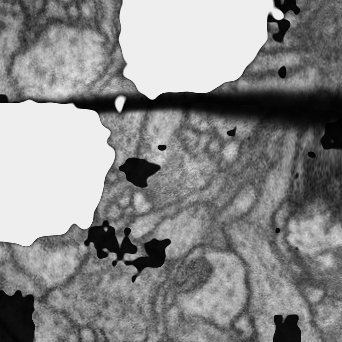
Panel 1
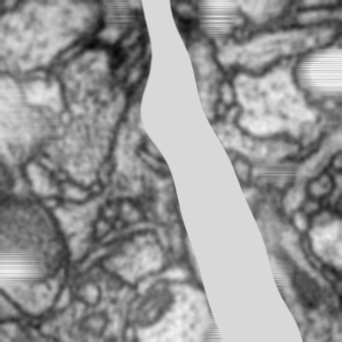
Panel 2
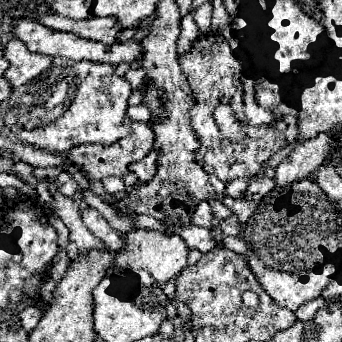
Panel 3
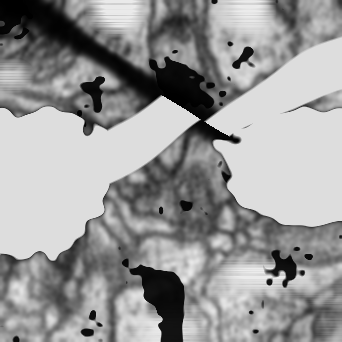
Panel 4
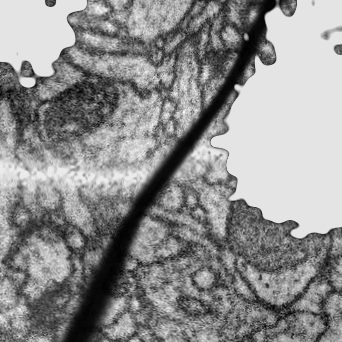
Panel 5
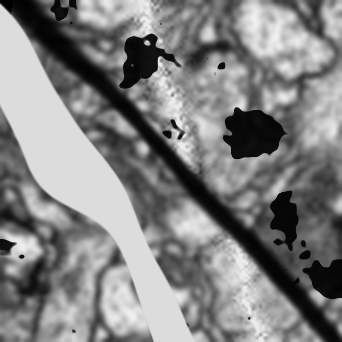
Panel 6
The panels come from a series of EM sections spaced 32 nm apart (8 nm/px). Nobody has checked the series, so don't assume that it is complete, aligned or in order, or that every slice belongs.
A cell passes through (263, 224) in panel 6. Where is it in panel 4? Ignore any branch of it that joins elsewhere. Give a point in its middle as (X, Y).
(320, 237)

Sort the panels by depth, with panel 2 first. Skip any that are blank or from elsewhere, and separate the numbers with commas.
2, 5, 6, 1, 3, 4

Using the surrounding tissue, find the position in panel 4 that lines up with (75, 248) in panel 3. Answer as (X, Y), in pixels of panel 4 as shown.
(92, 243)

